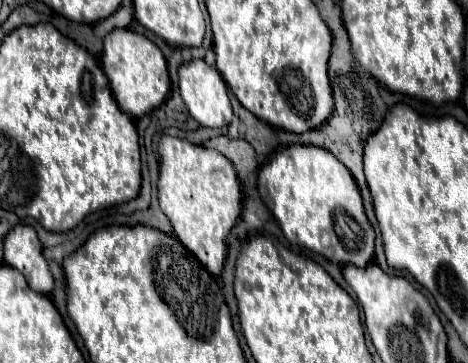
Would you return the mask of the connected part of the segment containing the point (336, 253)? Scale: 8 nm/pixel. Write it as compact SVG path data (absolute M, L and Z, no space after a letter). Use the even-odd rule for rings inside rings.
M283 146L259 170L259 194L277 218L291 244L323 254L339 264L367 266L375 252L375 232L369 224L359 188L349 170L319 146ZM323 236L327 240L323 242Z

